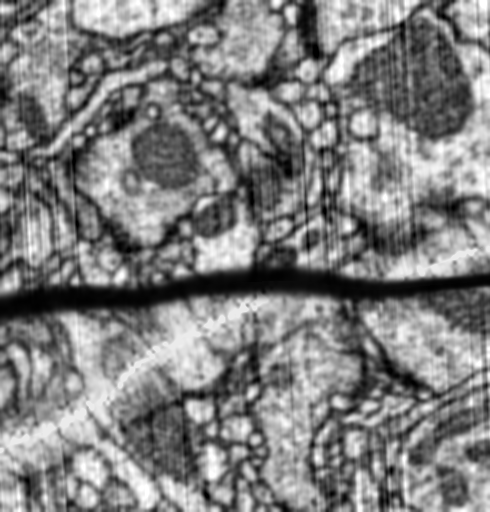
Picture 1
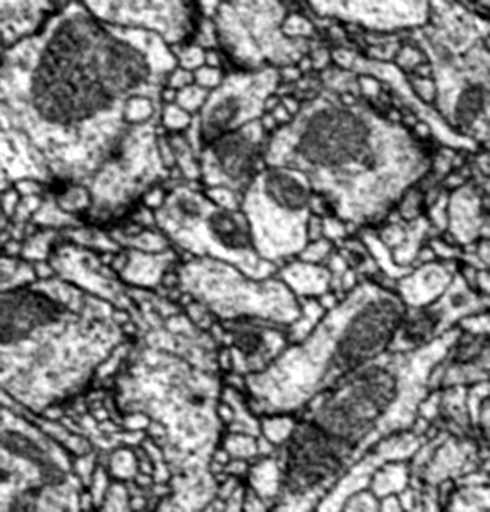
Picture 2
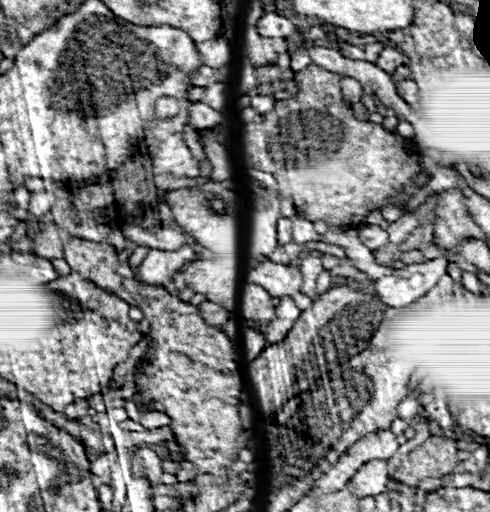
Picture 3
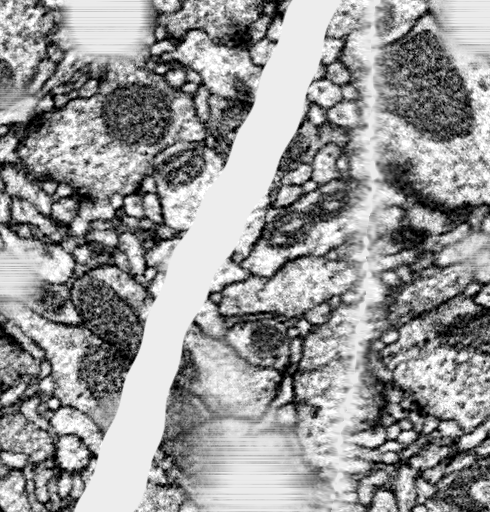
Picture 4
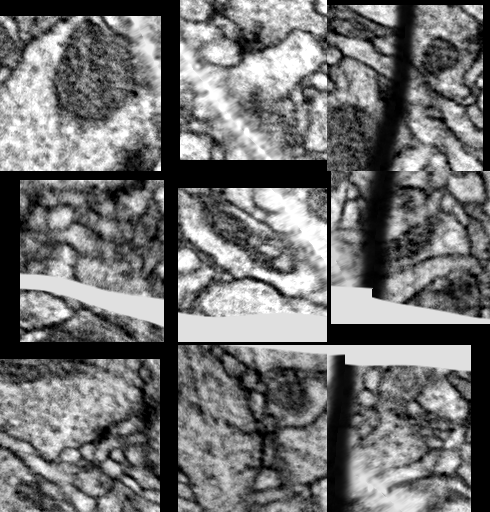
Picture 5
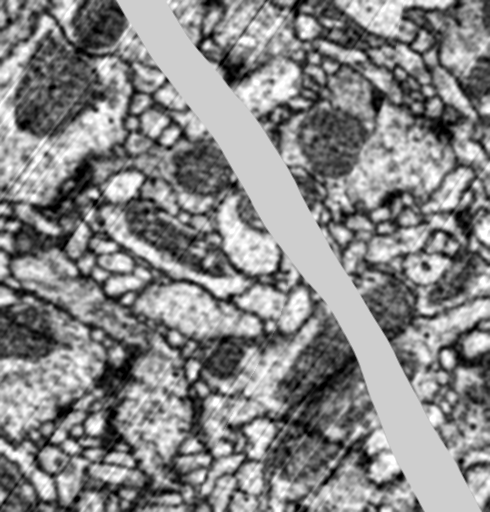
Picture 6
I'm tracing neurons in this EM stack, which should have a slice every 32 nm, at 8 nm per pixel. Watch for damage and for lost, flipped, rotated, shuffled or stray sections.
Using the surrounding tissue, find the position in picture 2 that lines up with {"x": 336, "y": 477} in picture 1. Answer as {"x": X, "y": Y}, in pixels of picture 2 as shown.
{"x": 141, "y": 493}

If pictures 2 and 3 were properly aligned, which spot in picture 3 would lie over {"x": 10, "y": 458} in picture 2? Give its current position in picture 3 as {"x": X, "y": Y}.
{"x": 28, "y": 457}

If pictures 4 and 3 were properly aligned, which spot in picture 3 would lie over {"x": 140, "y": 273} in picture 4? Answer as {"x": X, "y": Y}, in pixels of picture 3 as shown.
{"x": 305, "y": 295}

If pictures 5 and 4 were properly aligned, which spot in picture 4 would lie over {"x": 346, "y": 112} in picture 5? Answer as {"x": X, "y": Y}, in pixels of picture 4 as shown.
{"x": 138, "y": 88}

